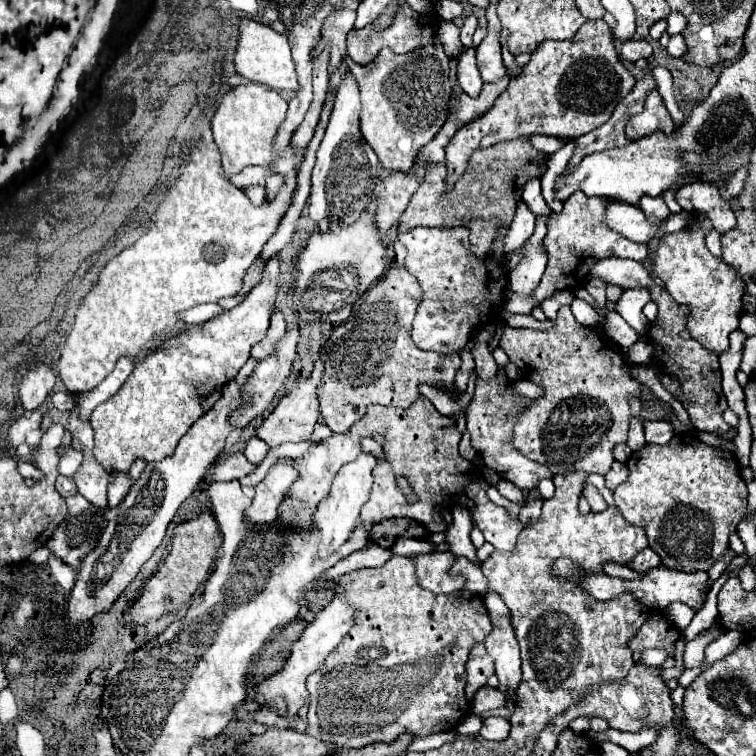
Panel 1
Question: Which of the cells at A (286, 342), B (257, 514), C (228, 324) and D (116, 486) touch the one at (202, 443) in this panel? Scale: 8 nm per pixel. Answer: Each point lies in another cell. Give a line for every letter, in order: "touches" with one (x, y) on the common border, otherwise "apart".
A: touches (233, 413)
B: apart
C: touches (178, 440)
D: touches (124, 496)

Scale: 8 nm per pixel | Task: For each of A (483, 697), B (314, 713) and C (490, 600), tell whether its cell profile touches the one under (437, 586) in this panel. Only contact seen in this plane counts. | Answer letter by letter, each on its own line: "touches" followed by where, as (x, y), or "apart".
A: apart
B: touches (426, 588)
C: apart

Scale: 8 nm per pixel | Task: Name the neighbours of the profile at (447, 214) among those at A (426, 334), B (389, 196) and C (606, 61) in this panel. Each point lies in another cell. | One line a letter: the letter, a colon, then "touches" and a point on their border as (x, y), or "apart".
A: touches (446, 228)
B: touches (411, 195)
C: touches (471, 155)

